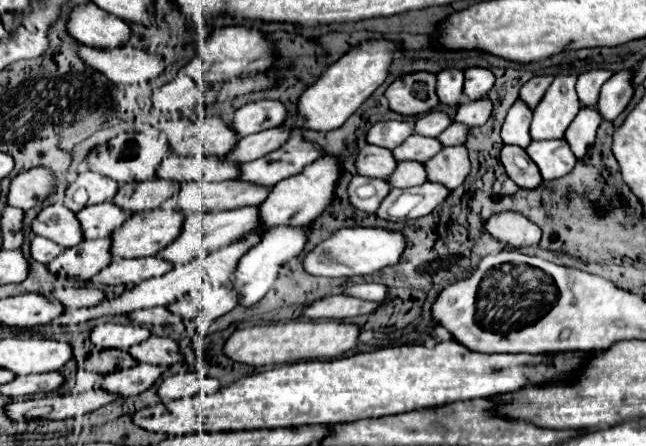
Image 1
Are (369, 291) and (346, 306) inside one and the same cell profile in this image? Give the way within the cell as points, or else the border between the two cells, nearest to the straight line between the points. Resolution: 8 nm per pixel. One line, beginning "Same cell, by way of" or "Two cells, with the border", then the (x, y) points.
Two cells, with the border (344, 294), (352, 297), (359, 297), (360, 299), (366, 301), (380, 302), (381, 304)

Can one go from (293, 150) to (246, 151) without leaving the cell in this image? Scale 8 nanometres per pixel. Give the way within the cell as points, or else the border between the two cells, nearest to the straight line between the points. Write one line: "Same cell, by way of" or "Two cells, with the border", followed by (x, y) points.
Two cells, with the border (240, 164), (255, 161), (279, 149), (284, 143), (288, 142), (294, 131)

